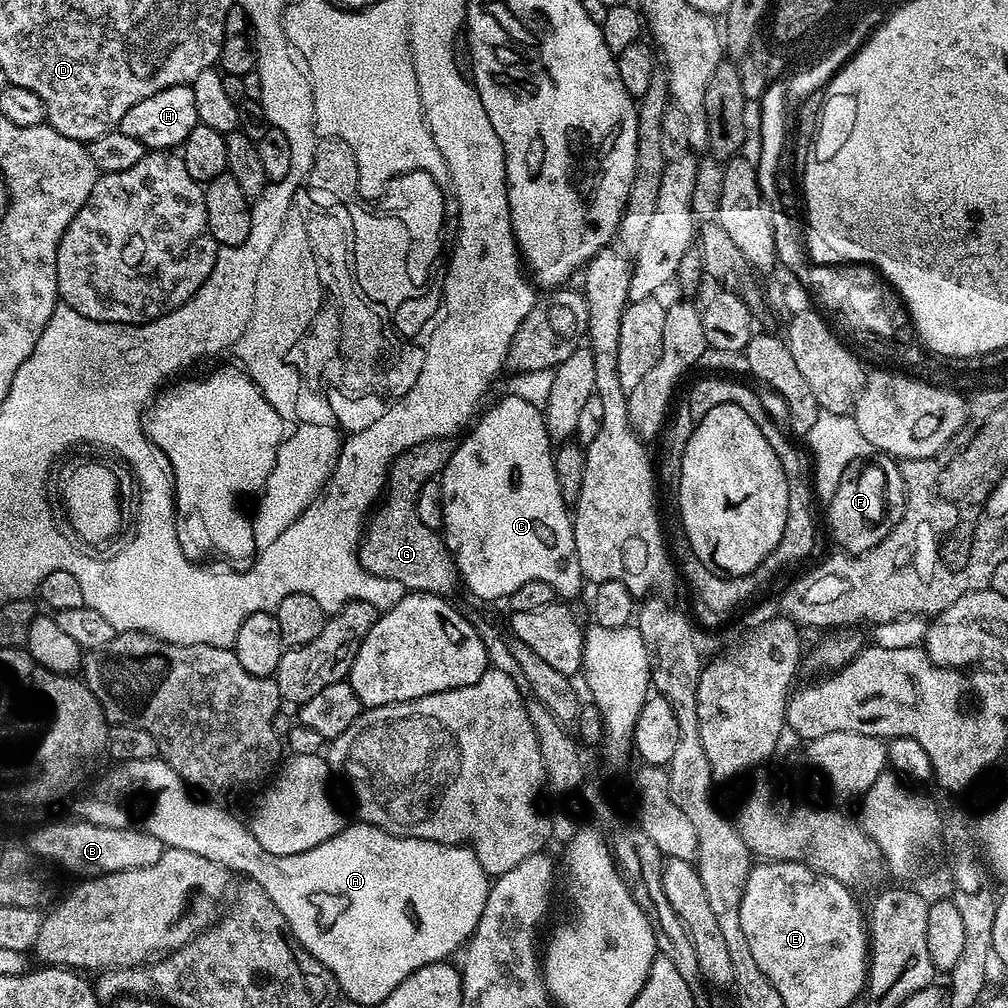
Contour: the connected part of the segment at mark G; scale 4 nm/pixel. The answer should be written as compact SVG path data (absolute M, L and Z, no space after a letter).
M452 438L427 440L392 459L392 464L388 467L388 479L384 481L383 493L375 505L374 511L367 517L358 549L360 565L377 581L393 580L394 583L401 584L404 590L432 592L434 588L432 580L453 579L455 581L457 579L456 562L444 545L443 535L430 530L430 526L424 525L422 518L418 518L418 494L422 494L422 486L426 486L428 480L437 479L443 473L456 446L457 441Z

